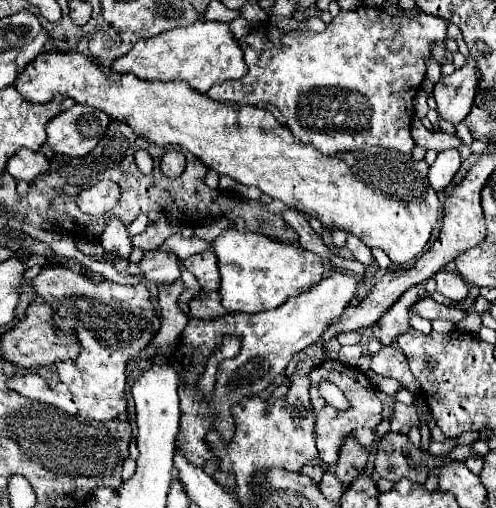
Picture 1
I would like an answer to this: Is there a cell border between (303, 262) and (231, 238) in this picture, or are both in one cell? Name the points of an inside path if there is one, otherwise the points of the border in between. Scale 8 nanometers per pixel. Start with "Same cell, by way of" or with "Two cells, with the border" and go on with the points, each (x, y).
Same cell, by way of (241, 258)

